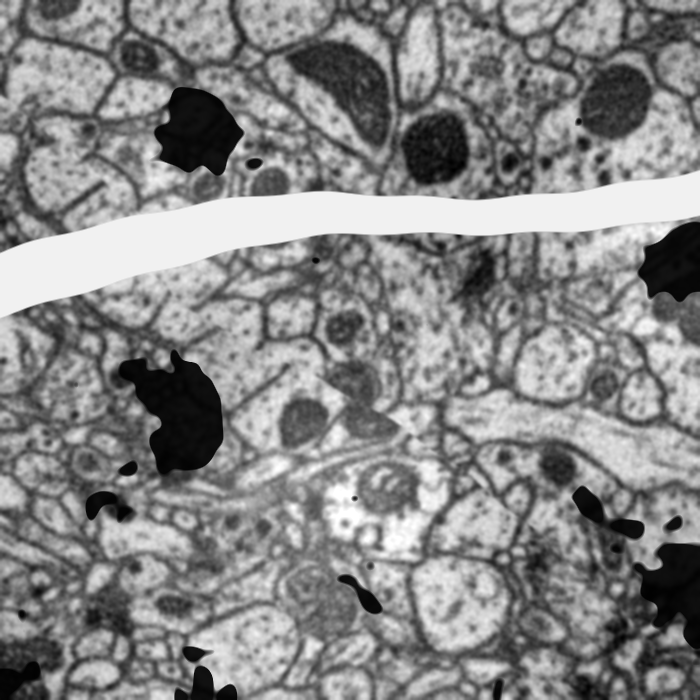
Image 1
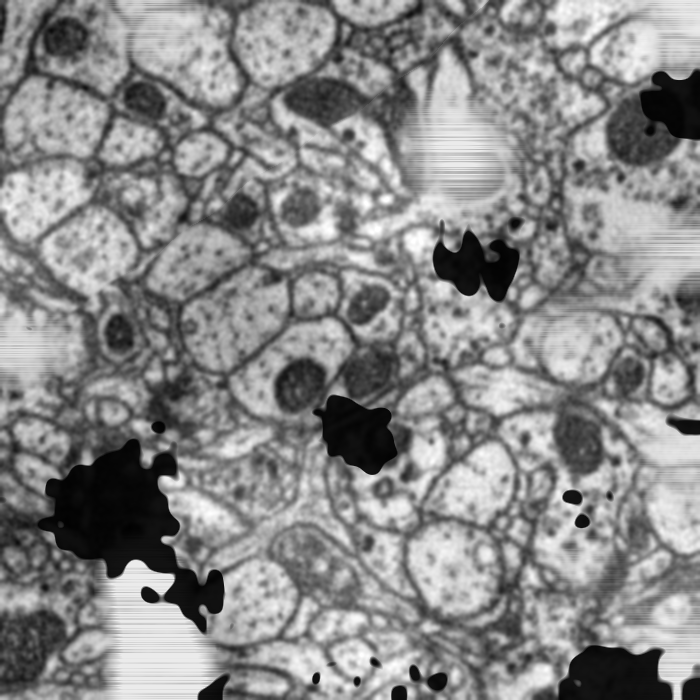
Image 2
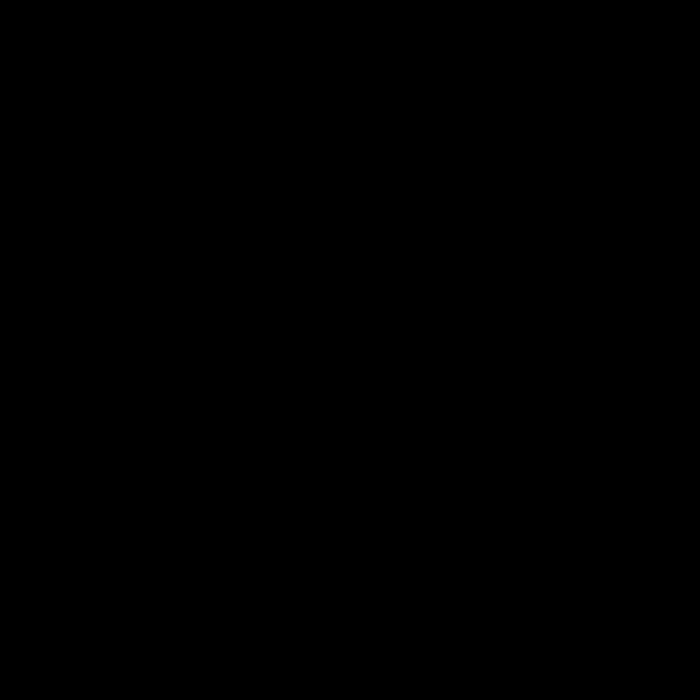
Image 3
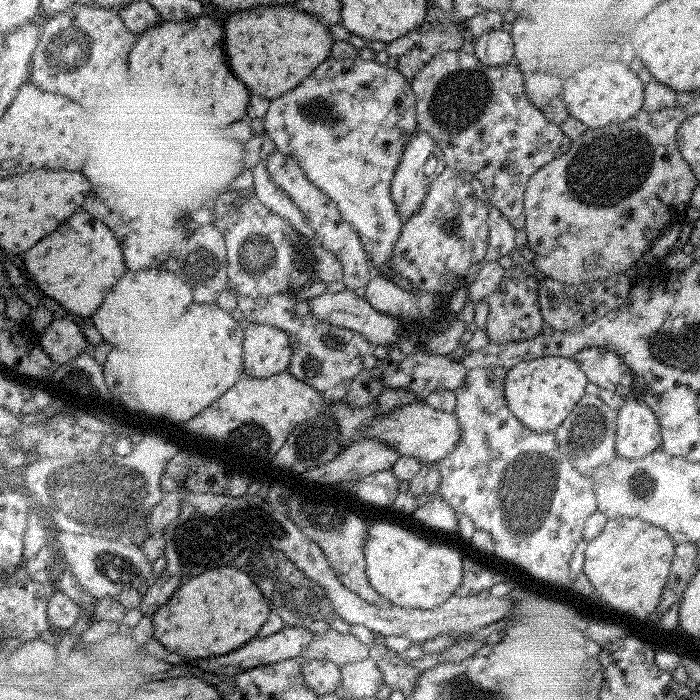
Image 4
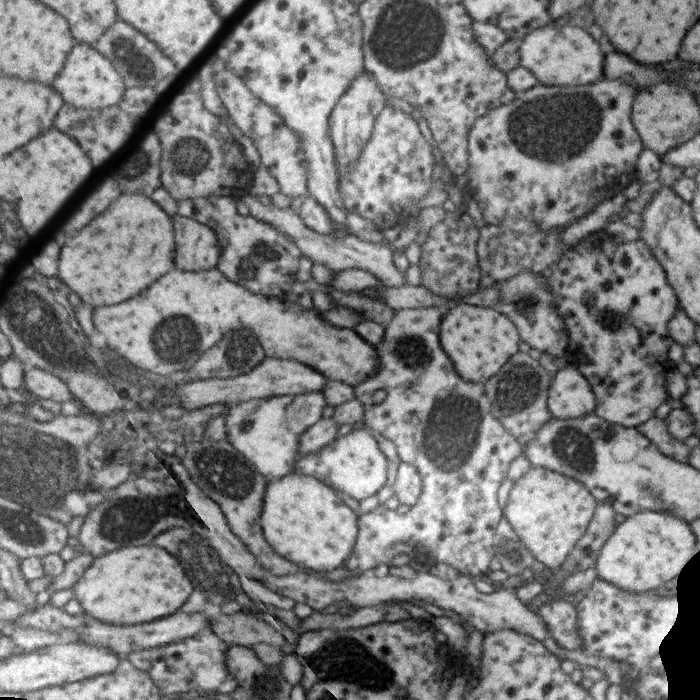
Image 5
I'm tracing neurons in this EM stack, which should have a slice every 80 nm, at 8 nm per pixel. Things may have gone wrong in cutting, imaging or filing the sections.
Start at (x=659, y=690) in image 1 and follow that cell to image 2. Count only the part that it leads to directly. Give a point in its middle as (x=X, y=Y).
(x=671, y=612)

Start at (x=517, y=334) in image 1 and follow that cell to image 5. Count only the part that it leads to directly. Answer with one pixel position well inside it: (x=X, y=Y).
(x=441, y=423)

